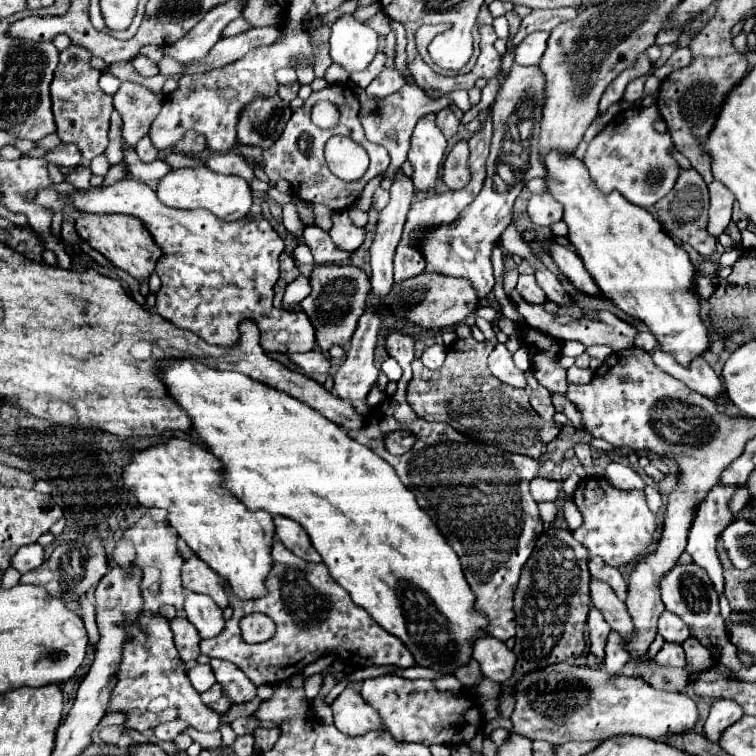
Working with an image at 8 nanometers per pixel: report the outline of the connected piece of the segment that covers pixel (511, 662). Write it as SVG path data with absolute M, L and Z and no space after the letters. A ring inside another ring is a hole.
M483 636L473 642L473 658L479 662L485 678L493 682L505 682L511 678L515 666L515 654L497 638Z

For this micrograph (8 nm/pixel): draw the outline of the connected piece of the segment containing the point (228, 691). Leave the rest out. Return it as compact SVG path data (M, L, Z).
M213 658L209 664L213 668L217 682L223 686L225 696L231 698L233 704L255 698L255 684L249 682L249 678L245 678L245 674L237 670L237 666L233 666L231 662L219 660L219 658Z

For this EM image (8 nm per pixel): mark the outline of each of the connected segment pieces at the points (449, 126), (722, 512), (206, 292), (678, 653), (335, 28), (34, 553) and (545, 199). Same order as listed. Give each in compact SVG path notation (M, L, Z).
M449 108L437 112L437 120L435 120L435 124L437 124L437 128L441 128L441 132L445 134L447 140L453 138L455 132L457 132L457 128L459 128L459 120L453 116L453 112L451 112Z
M717 484L713 486L713 490L709 490L709 494L697 504L697 514L693 516L693 526L689 528L689 538L687 538L687 552L693 556L693 560L703 566L711 578L711 582L715 584L715 590L721 594L723 592L723 568L721 562L717 558L717 550L715 550L715 542L719 532L733 520L733 512L729 508L729 500L731 496L737 492L739 486L727 486L727 484Z
M137 180L77 190L67 198L81 212L129 214L147 226L163 252L155 266L161 278L157 314L175 326L195 332L209 344L233 346L237 342L237 322L253 318L261 330L261 346L267 352L289 354L315 348L315 332L305 312L273 308L273 286L279 280L283 240L263 216L225 222L209 214L209 210L175 210L161 204L157 194Z
M665 642L663 648L661 648L661 650L657 652L657 656L655 656L655 662L657 662L657 664L663 664L663 666L685 666L683 646Z
M341 14L331 26L331 58L347 72L365 70L377 54L377 32L353 14Z
M29 544L29 546L21 546L17 550L17 554L11 558L11 566L17 568L21 574L41 566L43 562L43 548L39 544Z
M533 194L527 206L529 218L539 226L551 226L563 216L563 206L551 194Z

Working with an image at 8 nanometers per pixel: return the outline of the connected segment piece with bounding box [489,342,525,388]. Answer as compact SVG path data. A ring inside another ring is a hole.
M501 342L489 354L489 370L495 378L499 378L501 382L505 382L509 386L515 386L515 388L525 386L525 372L521 372L515 366L513 354Z

